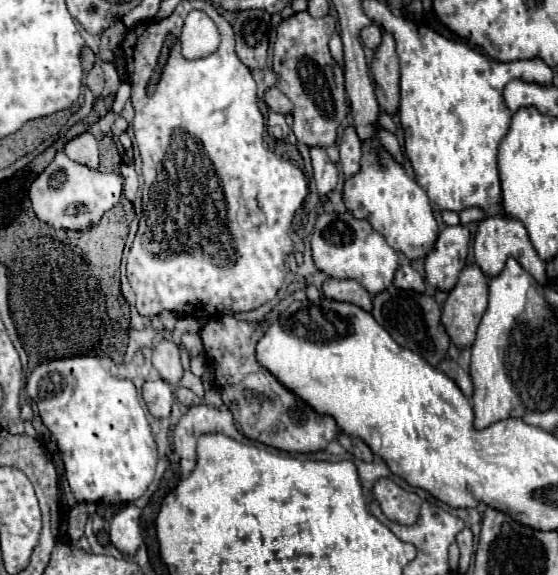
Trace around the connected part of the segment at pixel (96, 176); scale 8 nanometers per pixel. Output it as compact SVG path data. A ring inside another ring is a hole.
M57 152L55 160L45 168L45 172L31 184L29 198L33 210L41 222L51 224L55 230L87 230L95 226L101 216L119 204L123 192L123 178L119 174L107 174L99 170L91 170L67 158L65 152Z

